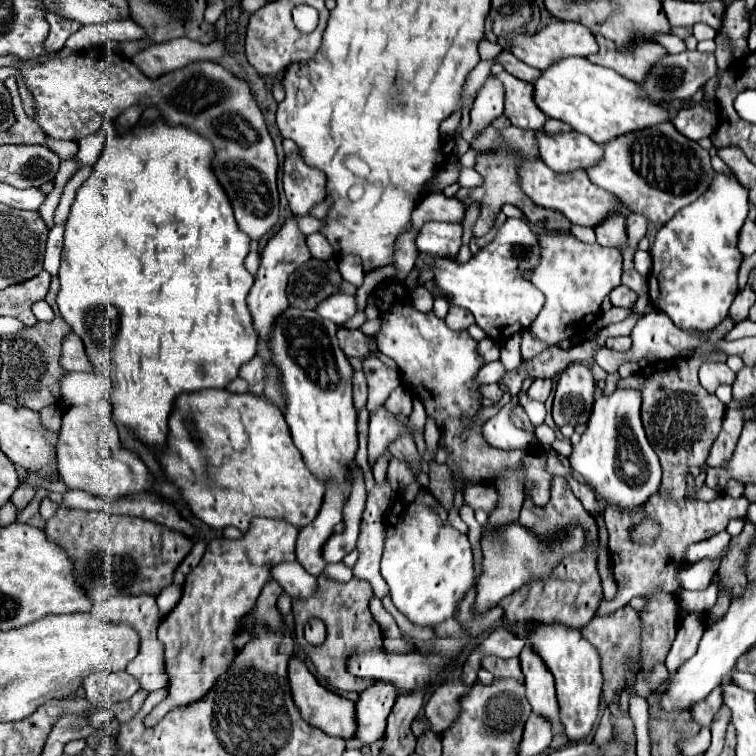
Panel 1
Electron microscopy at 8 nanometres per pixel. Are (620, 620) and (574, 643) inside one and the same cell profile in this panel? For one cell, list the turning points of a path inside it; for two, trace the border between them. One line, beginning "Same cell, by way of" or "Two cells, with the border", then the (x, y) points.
Two cells, with the border (581, 629), (584, 638), (589, 640), (600, 653), (601, 671), (603, 674), (601, 698)

